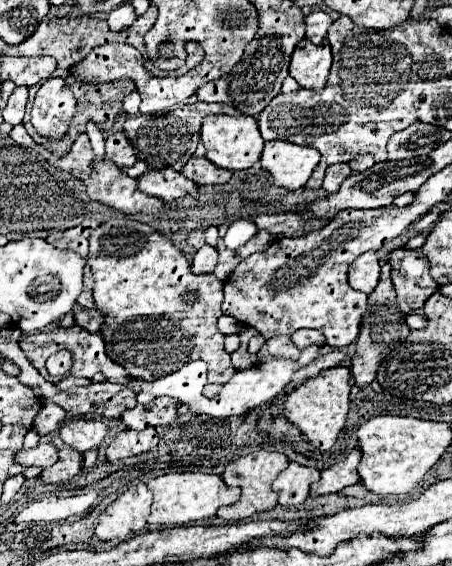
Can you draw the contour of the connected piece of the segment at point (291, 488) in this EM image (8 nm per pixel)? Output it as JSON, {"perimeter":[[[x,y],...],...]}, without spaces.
{"perimeter":[[[289,463],[289,467],[273,481],[273,491],[279,495],[281,505],[301,505],[309,497],[309,487],[315,481],[319,481],[317,469]]]}

